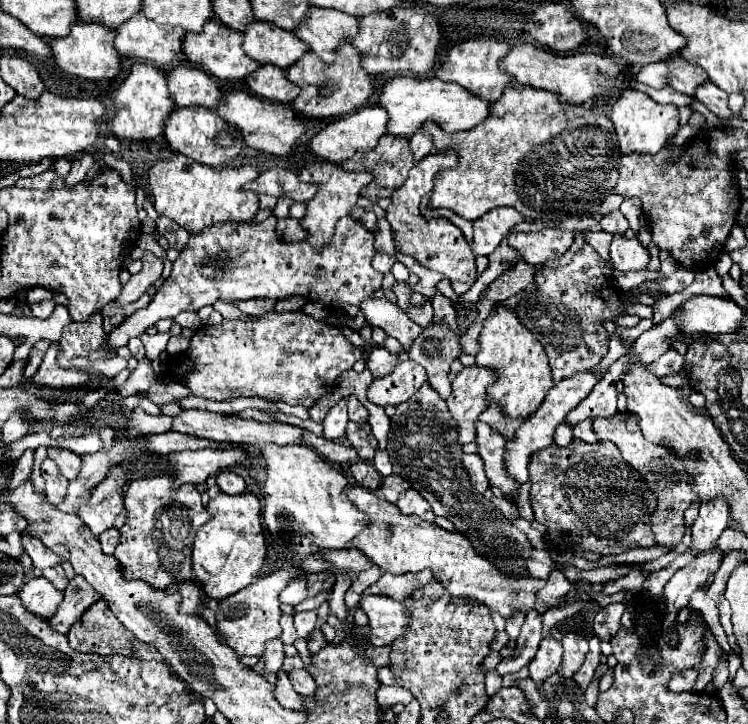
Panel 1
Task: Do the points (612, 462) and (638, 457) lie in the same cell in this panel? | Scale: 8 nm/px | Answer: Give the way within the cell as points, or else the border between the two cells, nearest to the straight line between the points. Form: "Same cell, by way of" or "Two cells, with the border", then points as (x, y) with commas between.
Two cells, with the border (597, 442), (611, 442), (617, 445), (623, 459), (643, 476), (644, 482), (647, 482), (647, 485), (656, 493), (658, 507), (655, 509)

